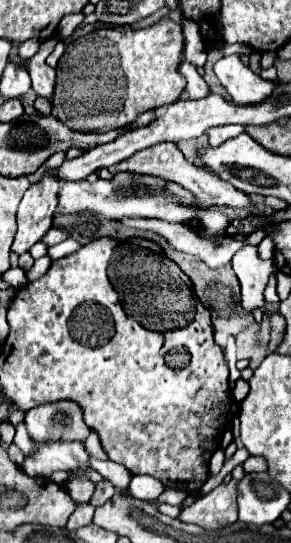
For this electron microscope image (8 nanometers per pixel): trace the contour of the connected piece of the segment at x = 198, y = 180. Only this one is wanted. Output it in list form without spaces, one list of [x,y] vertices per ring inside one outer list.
[[[167,142],[167,144],[157,144],[157,146],[151,146],[147,150],[141,150],[137,152],[135,156],[131,156],[129,160],[123,160],[119,164],[113,166],[115,172],[135,172],[135,174],[149,174],[149,176],[159,176],[159,178],[165,178],[165,180],[171,180],[171,182],[177,182],[181,184],[183,188],[187,188],[189,192],[193,192],[195,196],[195,206],[197,208],[211,208],[211,206],[231,206],[231,208],[241,208],[241,210],[247,210],[249,214],[253,216],[265,216],[263,210],[257,210],[249,196],[241,190],[237,190],[233,184],[221,180],[219,176],[215,176],[211,170],[207,168],[197,168],[193,166],[191,162],[185,160],[185,156],[181,154],[181,150]]]

